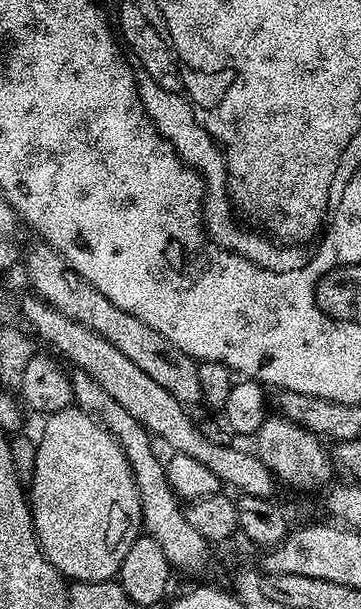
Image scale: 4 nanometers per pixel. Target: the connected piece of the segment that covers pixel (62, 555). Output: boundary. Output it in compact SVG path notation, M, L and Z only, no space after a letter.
M76 407L48 414L44 418L44 431L43 439L36 442L37 454L35 455L34 481L31 488L33 530L37 532L37 541L41 545L41 550L45 553L45 558L60 571L61 576L70 582L108 581L116 578L121 572L123 559L127 559L127 551L131 551L131 543L135 543L135 539L142 536L143 533L139 491L135 487L133 472L125 459L125 453L121 450L121 444L114 440L108 430L94 416L84 413Z

